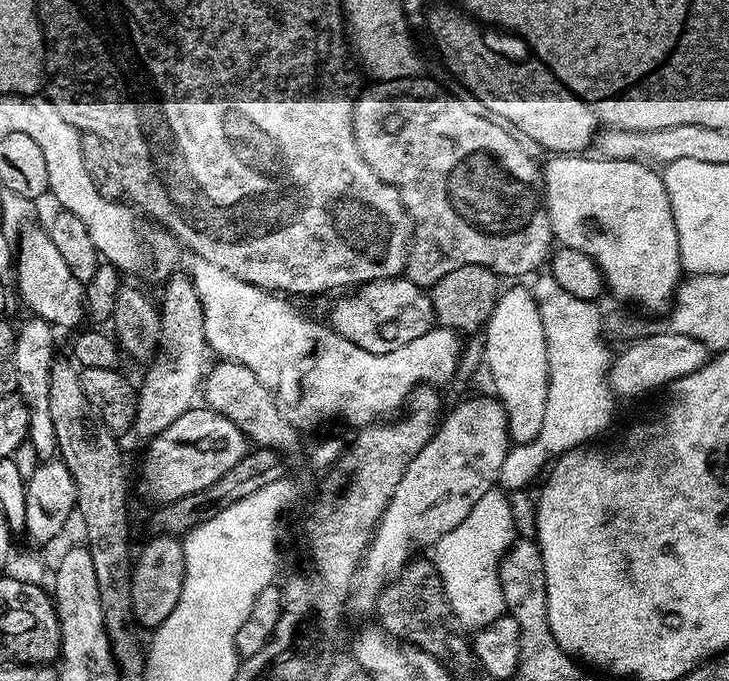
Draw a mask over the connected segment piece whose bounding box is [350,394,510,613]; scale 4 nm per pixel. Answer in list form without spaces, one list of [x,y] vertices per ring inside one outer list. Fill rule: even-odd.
[[[478,394],[473,400],[464,398],[460,404],[447,409],[446,415],[440,421],[430,442],[418,450],[414,462],[406,466],[406,474],[402,474],[402,482],[394,490],[382,518],[376,524],[376,531],[372,533],[372,540],[364,549],[364,559],[354,577],[350,593],[350,608],[356,612],[371,613],[376,606],[380,592],[408,565],[409,560],[417,555],[419,548],[434,546],[442,538],[442,534],[450,534],[470,510],[494,487],[499,478],[503,459],[510,447],[508,436],[507,410],[499,399],[491,395]]]

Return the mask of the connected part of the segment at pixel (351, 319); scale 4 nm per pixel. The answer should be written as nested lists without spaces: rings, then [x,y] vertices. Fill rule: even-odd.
[[[407,278],[375,280],[349,291],[332,308],[330,327],[342,338],[370,350],[370,354],[390,354],[434,326],[432,297]]]

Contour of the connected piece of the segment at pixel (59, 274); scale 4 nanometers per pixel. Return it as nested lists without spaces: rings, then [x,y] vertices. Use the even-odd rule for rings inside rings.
[[[29,226],[20,233],[18,247],[14,252],[14,277],[20,296],[32,310],[33,317],[44,320],[57,329],[76,328],[86,320],[86,301],[84,298],[85,281],[74,278],[70,274],[70,266],[66,266],[66,258],[50,242],[47,227]]]

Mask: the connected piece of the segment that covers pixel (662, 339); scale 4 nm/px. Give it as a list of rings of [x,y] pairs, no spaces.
[[[667,330],[656,332],[653,336],[644,336],[636,340],[620,357],[611,361],[608,369],[608,385],[611,395],[616,398],[621,396],[638,396],[648,392],[651,388],[663,389],[673,380],[692,374],[701,368],[710,359],[710,349],[698,338],[686,338],[686,334],[674,334]]]

